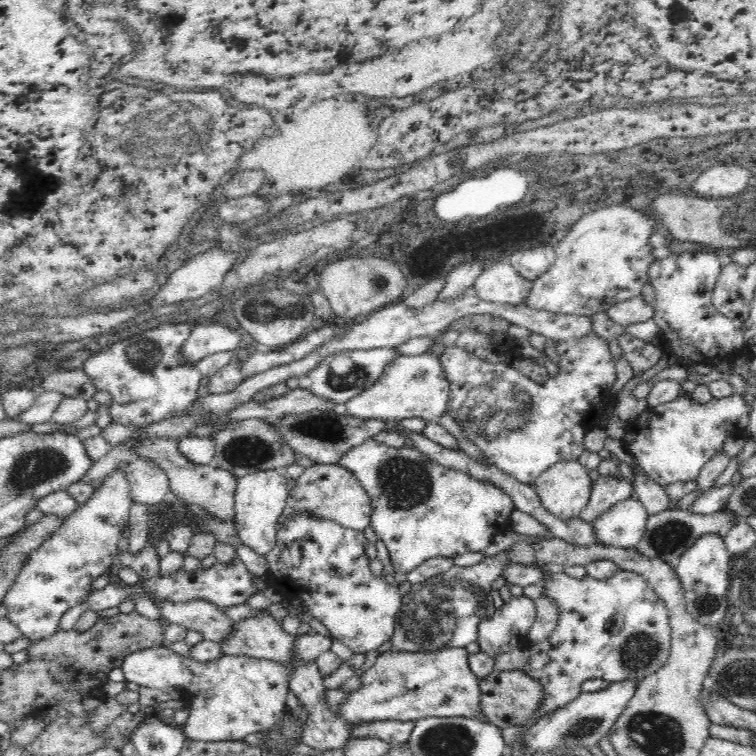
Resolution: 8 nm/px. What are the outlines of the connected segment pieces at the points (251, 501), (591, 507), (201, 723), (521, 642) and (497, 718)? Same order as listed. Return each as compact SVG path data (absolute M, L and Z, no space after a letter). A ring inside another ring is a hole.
M268 469L237 477L234 496L234 526L240 541L255 553L266 556L275 546L277 520L288 500L288 477L282 469Z
M600 475L593 482L590 500L580 512L579 517L592 524L613 504L626 500L626 498L630 498L633 495L633 484L625 480L621 475Z
M319 633L298 635L292 648L291 654L293 654L293 657L285 662L276 662L275 660L244 655L224 655L222 658L216 658L216 660L210 660L210 662L198 662L191 654L182 656L172 651L172 649L160 645L145 648L125 656L121 669L126 682L134 682L134 684L138 684L140 687L146 686L163 691L173 691L175 694L183 690L190 692L190 696L188 696L190 716L184 725L186 739L208 743L224 740L243 741L249 734L268 731L280 722L282 716L288 710L286 699L291 686L292 674L296 672L296 662L302 661L305 667L309 667L310 662L315 662L320 653L329 650L332 640L332 637Z
M525 595L512 597L478 626L480 650L495 657L513 648L527 648L528 633L537 617L537 606Z
M523 670L492 671L488 676L479 679L480 711L490 723L500 729L515 727L528 722L544 701L543 688L540 683L530 678Z

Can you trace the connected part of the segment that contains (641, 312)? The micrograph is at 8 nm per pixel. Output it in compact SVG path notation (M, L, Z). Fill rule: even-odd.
M642 295L614 304L607 311L608 317L614 323L627 327L630 324L643 323L653 318L655 314L654 301L649 304Z

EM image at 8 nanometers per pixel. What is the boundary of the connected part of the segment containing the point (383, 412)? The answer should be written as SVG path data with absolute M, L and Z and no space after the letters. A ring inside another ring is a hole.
M432 350L416 356L400 355L386 365L382 378L372 386L360 392L354 399L343 404L342 410L351 417L382 419L398 422L403 418L422 418L430 421L446 414L450 399L450 383L445 378L441 358Z

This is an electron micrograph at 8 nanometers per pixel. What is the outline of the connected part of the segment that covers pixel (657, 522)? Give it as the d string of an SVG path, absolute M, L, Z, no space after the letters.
M666 509L658 514L648 515L647 535L640 540L635 547L642 555L650 559L662 559L671 564L675 569L677 560L683 552L686 552L700 536L704 534L725 535L732 526L738 521L738 518L730 514L728 510L718 511L712 514L694 514L686 509Z

